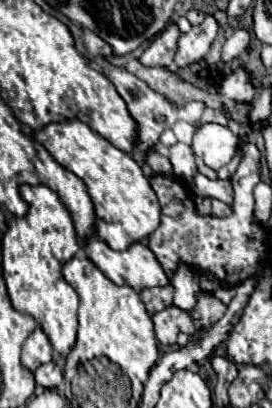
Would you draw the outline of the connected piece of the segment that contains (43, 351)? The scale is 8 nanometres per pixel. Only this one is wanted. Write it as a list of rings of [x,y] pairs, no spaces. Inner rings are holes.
[[[37,327],[29,335],[29,339],[25,341],[25,345],[23,345],[21,361],[23,361],[23,365],[27,369],[35,371],[39,365],[43,365],[43,363],[47,363],[51,359],[53,359],[53,345],[49,345],[47,333],[41,327]]]

